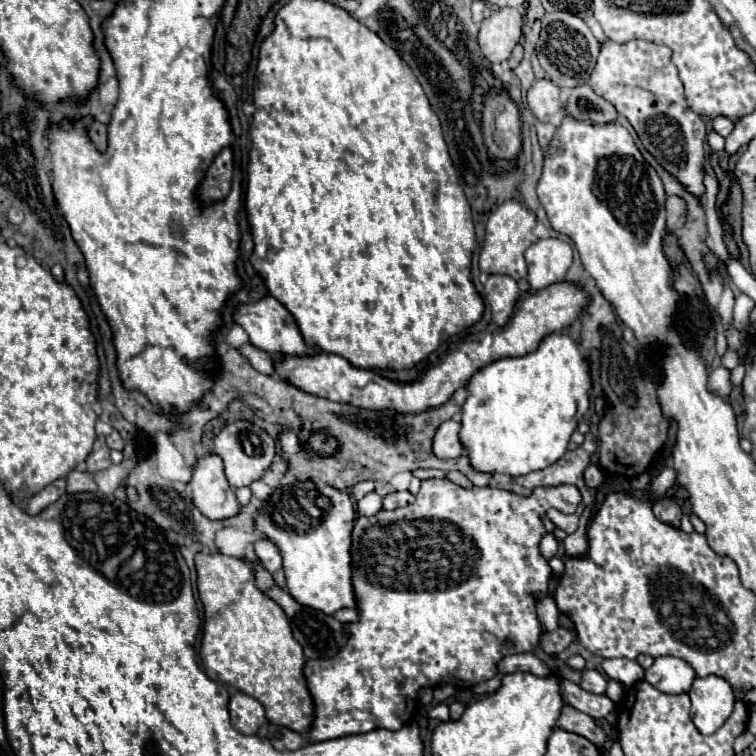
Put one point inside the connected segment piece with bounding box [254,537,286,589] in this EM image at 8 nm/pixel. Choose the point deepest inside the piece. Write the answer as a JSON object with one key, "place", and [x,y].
{"place":[267,552]}

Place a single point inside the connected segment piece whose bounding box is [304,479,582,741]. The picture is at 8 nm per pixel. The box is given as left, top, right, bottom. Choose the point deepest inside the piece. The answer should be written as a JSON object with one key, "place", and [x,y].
{"place":[416,627]}

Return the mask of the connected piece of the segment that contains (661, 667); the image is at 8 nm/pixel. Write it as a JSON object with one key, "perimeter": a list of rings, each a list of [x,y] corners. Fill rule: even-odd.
{"perimeter":[[[656,657],[652,667],[646,669],[646,681],[664,693],[688,693],[696,673],[678,657]]]}

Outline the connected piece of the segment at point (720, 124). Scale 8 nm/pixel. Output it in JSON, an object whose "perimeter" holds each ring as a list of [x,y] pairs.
{"perimeter":[[[716,117],[712,123],[714,123],[714,131],[716,131],[718,135],[722,135],[722,137],[728,137],[728,135],[732,133],[732,127],[734,127],[734,123],[732,123],[730,119],[726,119],[726,117]]]}

